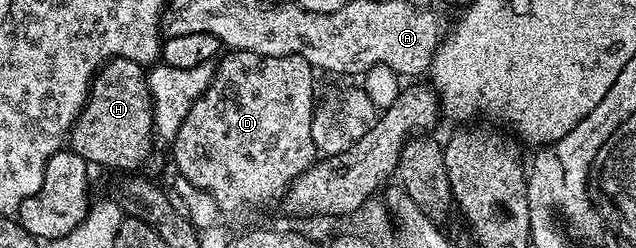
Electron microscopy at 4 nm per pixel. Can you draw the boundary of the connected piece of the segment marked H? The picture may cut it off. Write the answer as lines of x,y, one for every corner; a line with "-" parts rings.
112,58
92,79
84,111
76,117
70,148
90,164
113,166
120,172
134,172
152,154
152,94
148,91
145,67
129,58

